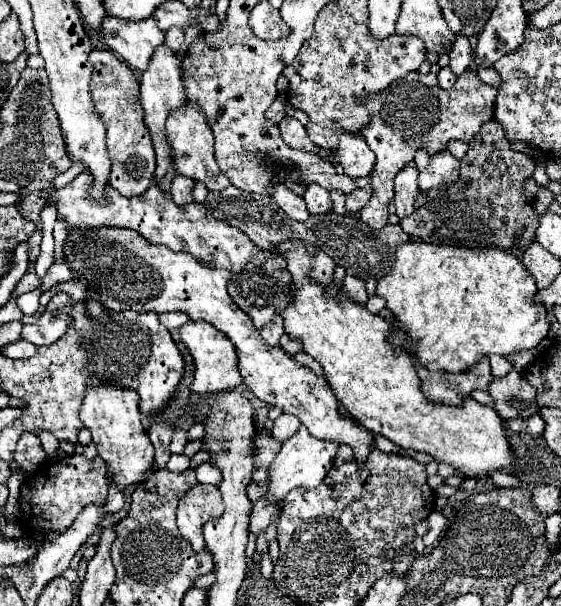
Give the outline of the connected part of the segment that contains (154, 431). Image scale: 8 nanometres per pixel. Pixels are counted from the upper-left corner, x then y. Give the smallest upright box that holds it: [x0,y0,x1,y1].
[149,420,173,470]

